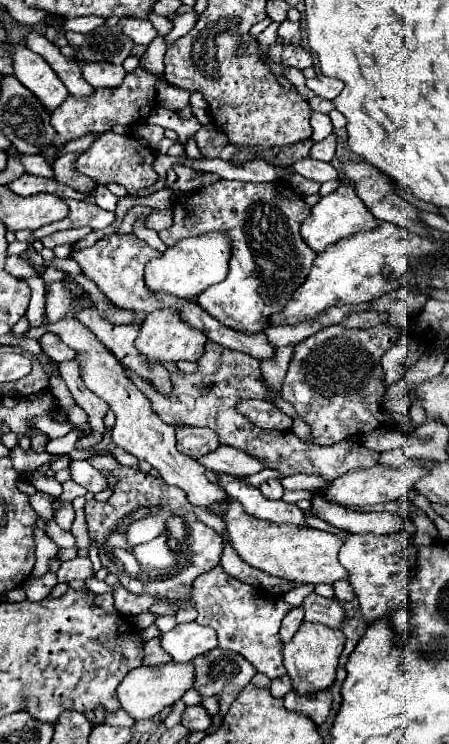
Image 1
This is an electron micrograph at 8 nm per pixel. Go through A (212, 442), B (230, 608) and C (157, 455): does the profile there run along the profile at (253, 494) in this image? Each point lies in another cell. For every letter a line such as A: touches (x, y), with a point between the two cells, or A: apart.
A: apart
B: apart
C: touches (224, 491)

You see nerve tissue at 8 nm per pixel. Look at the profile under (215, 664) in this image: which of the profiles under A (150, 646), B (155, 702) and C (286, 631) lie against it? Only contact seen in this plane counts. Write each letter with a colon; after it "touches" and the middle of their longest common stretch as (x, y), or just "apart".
A: apart
B: touches (193, 673)
C: apart

